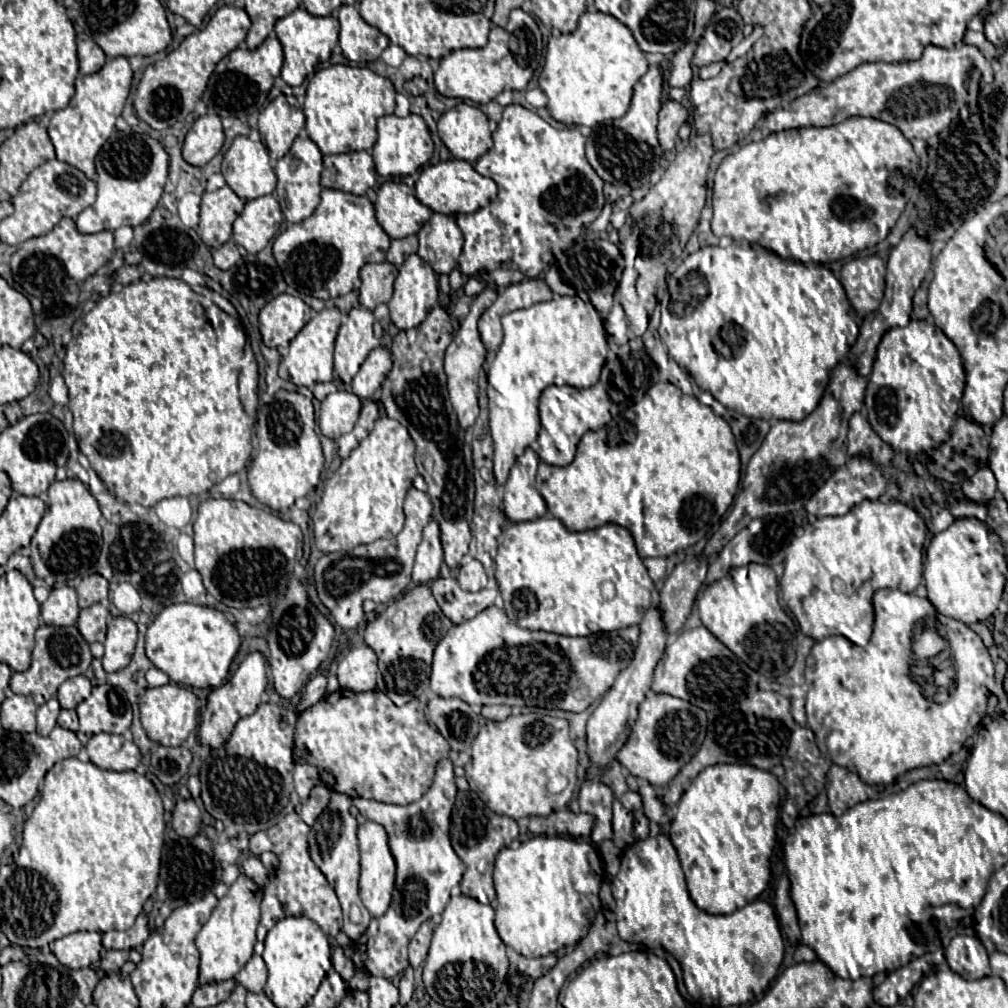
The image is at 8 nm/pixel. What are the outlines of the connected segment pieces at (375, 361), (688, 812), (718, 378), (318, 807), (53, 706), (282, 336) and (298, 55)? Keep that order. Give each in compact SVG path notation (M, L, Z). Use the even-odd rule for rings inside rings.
M375 348L367 360L361 364L359 372L355 374L353 382L351 382L351 392L357 394L357 398L371 398L375 392L363 392L363 388L367 390L377 390L381 386L381 382L385 380L387 372L391 370L391 354L387 348Z
M749 764L709 766L683 792L669 838L679 852L689 894L701 910L731 914L767 888L779 804L779 780Z
M731 244L727 248L705 246L701 248L701 252L705 252L705 258L699 258L699 254L689 254L691 262L701 260L697 266L707 280L705 300L699 300L697 296L697 302L701 302L701 306L695 308L691 316L695 318L695 326L691 328L691 332L687 326L687 310L683 306L683 300L679 302L677 298L673 298L675 286L673 290L669 290L669 304L661 310L658 332L663 344L669 348L669 354L695 378L701 390L711 392L715 400L719 400L725 408L731 408L749 418L803 420L815 410L817 402L821 400L821 394L825 392L825 378L829 386L831 370L849 354L859 335L859 326L855 321L857 314L849 304L843 286L825 266L805 266L799 262L789 262L769 250ZM699 330L707 336L719 334L725 350L717 352L715 348L711 348L713 344L705 344L705 336L701 336Z
M315 786L311 790L309 800L303 802L303 808L301 808L301 818L307 826L313 826L317 816L329 806L329 798L331 798L331 790L325 786Z
M53 696L49 702L45 702L39 712L37 712L37 734L41 736L47 736L55 724L57 724L57 718L59 718L59 712L61 712L61 706L57 702L57 698Z
M279 294L259 312L259 330L267 348L289 346L299 330L309 322L311 308L291 294Z
M299 6L295 12L291 12L289 16L277 20L275 24L275 34L279 38L279 42L283 44L283 52L285 52L285 62L281 68L281 78L289 84L289 86L301 86L303 80L315 72L315 68L323 62L329 60L333 48L337 46L337 34L339 34L339 22L333 16L325 16L325 18L317 18L313 14L309 14L303 6Z

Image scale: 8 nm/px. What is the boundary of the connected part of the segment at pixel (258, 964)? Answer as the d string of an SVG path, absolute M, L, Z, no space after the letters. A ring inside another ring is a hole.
M253 954L253 958L241 968L241 972L235 978L249 992L263 992L263 988L267 984L267 966L265 966L263 958Z

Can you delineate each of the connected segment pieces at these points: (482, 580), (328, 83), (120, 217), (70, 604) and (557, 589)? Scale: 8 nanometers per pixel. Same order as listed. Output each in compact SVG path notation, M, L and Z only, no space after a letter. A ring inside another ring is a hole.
M477 560L465 562L457 572L457 582L463 590L469 590L469 592L477 592L477 590L485 588L487 586L487 574L485 574L481 562L477 562Z
M335 64L319 70L307 86L303 112L307 118L305 130L317 142L323 154L349 154L371 150L377 140L377 120L395 112L395 88L389 78L375 74L369 68L353 68Z
M113 132L111 138L105 142L101 152L95 158L97 168L97 200L93 206L85 208L75 224L79 232L83 234L95 234L101 230L117 230L121 226L139 226L143 224L151 212L155 210L165 182L167 182L167 170L169 170L169 154L161 146L159 140L147 136L147 134L125 134L125 132Z
M69 586L53 588L49 598L41 604L41 616L47 626L73 626L79 616L77 592Z
M553 516L517 522L505 528L495 558L495 578L505 600L505 612L513 622L527 630L545 630L563 636L589 636L639 624L645 610L651 606L653 592L653 580L649 578L627 528L605 524L595 530L571 532Z

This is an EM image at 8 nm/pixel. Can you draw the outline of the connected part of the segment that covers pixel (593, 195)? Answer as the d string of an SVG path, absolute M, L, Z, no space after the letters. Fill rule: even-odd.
M517 104L507 106L493 134L493 142L495 142L493 148L487 154L483 154L475 164L475 170L481 176L495 180L499 194L487 208L481 208L473 214L455 216L457 226L465 236L459 268L467 276L475 276L477 272L483 270L491 272L497 268L513 268L513 270L521 270L527 278L537 278L547 266L555 262L553 248L555 246L559 246L561 250L569 248L571 242L577 240L603 210L605 182L597 176L597 172L589 166L585 158L585 138L579 134L577 128L569 128L547 113L544 114L541 118L539 114L523 106Z

